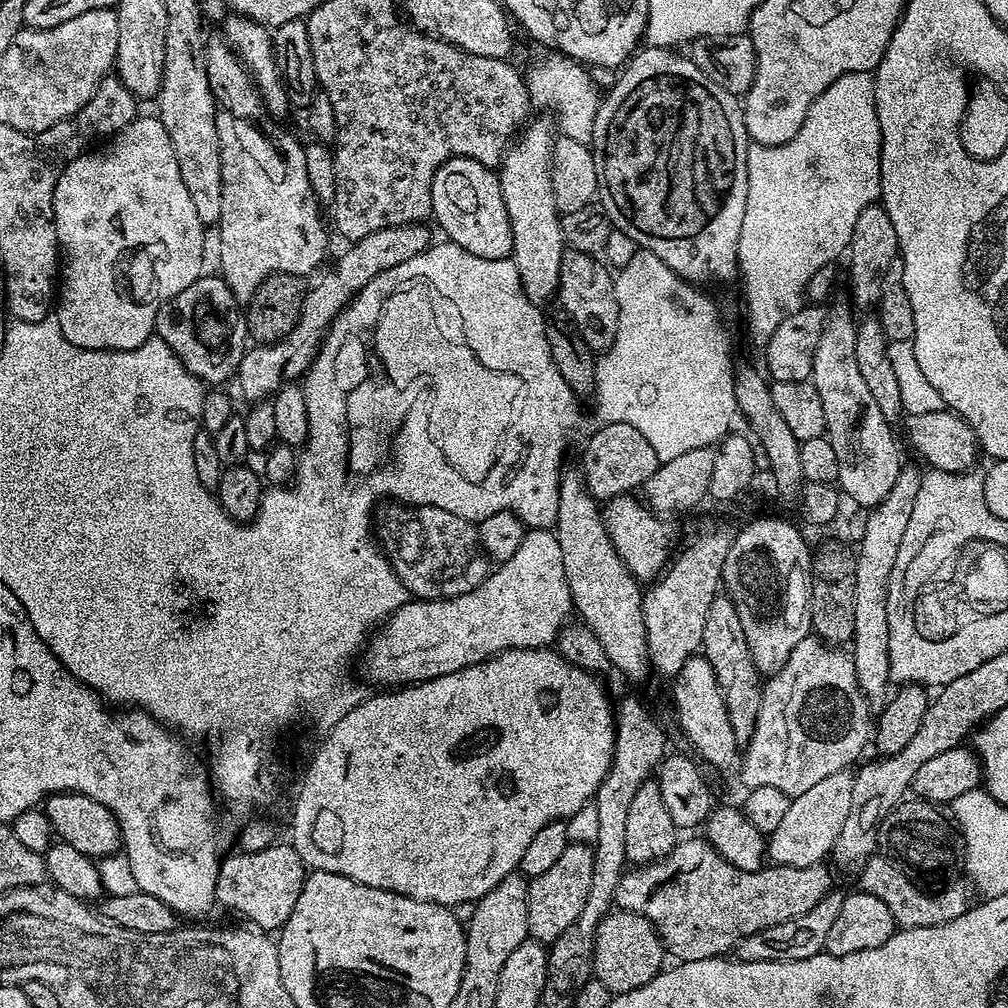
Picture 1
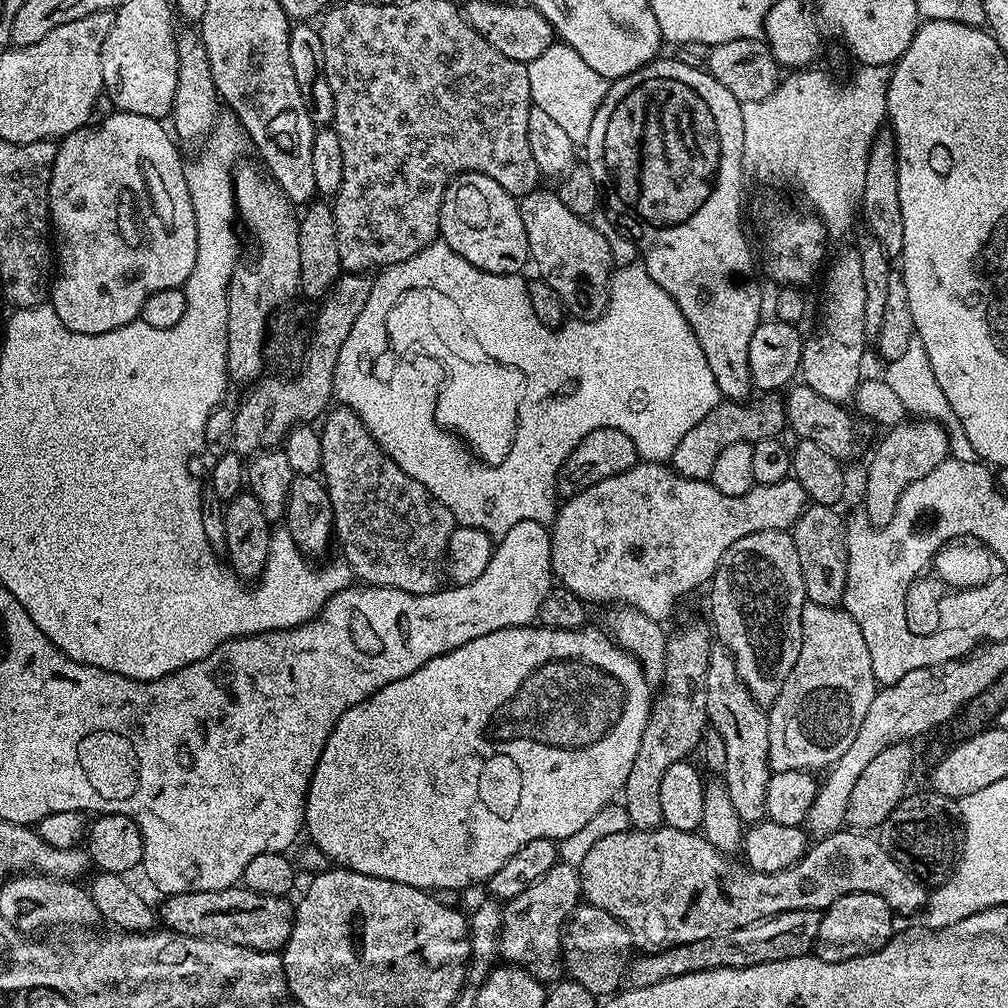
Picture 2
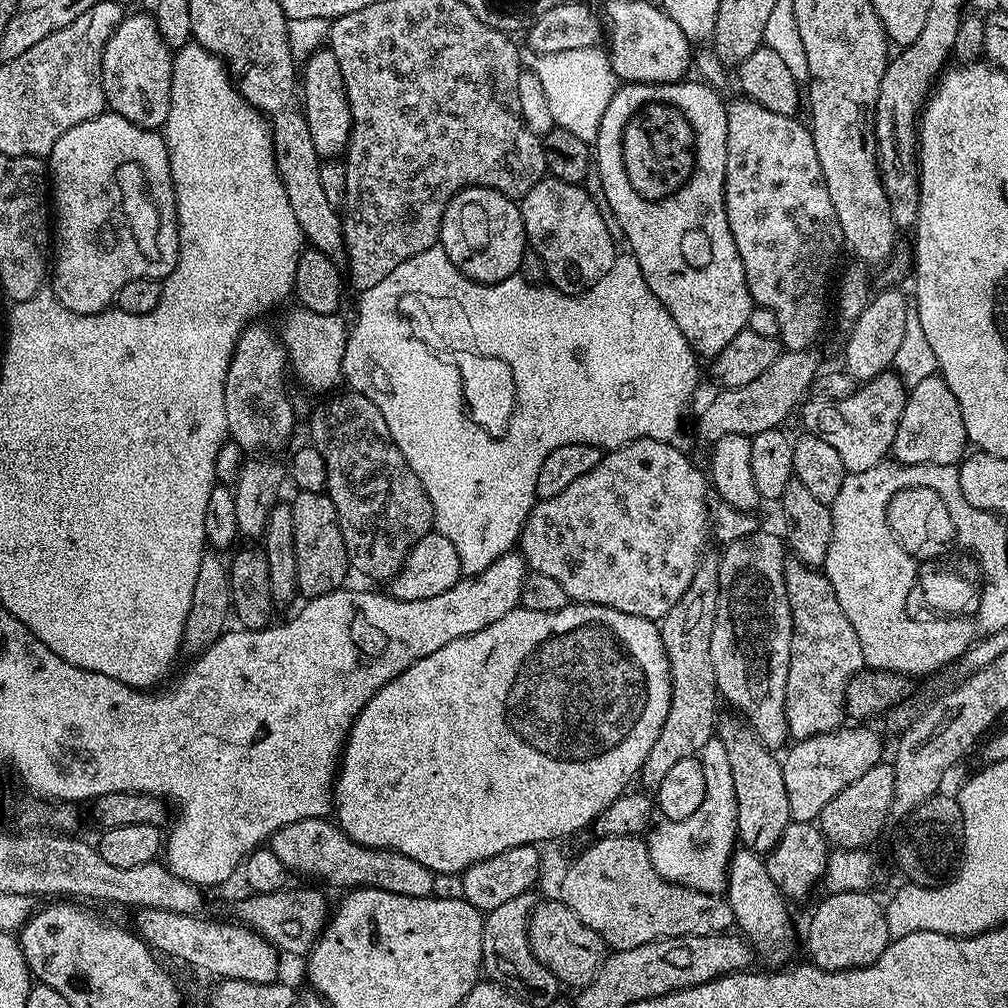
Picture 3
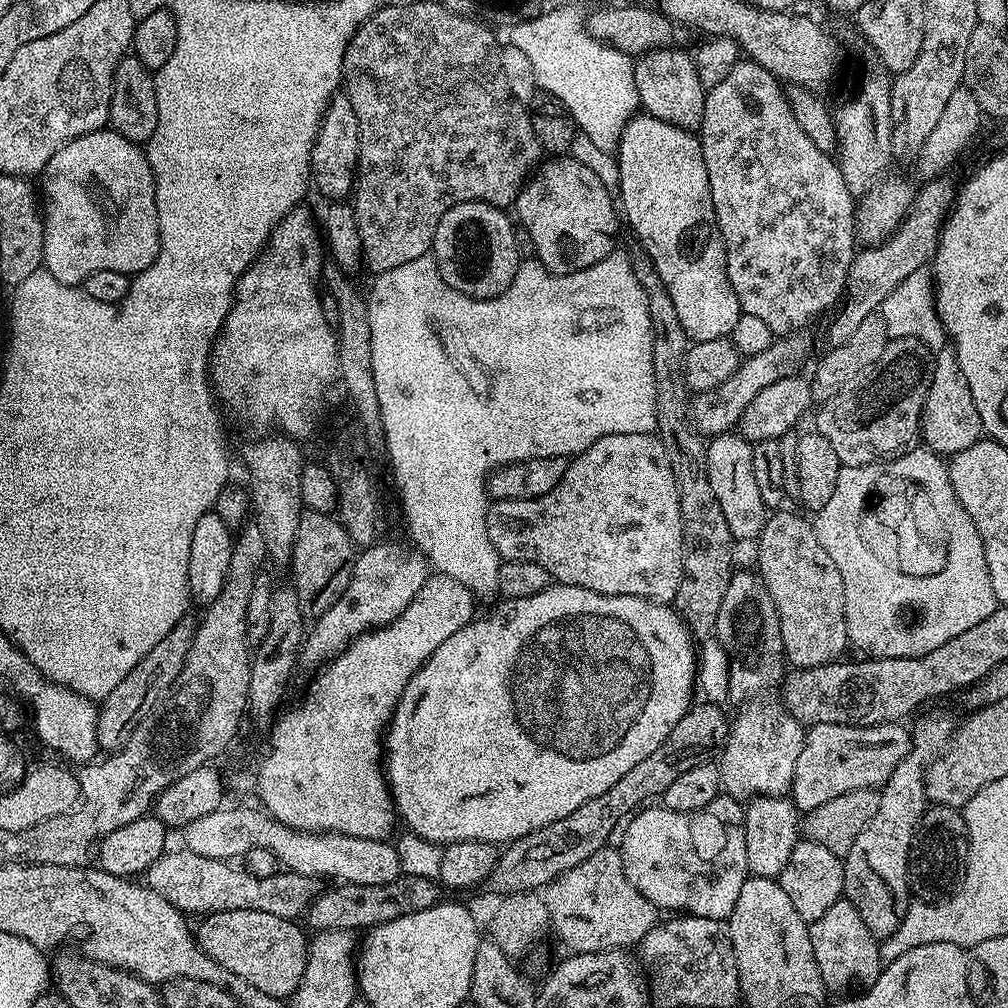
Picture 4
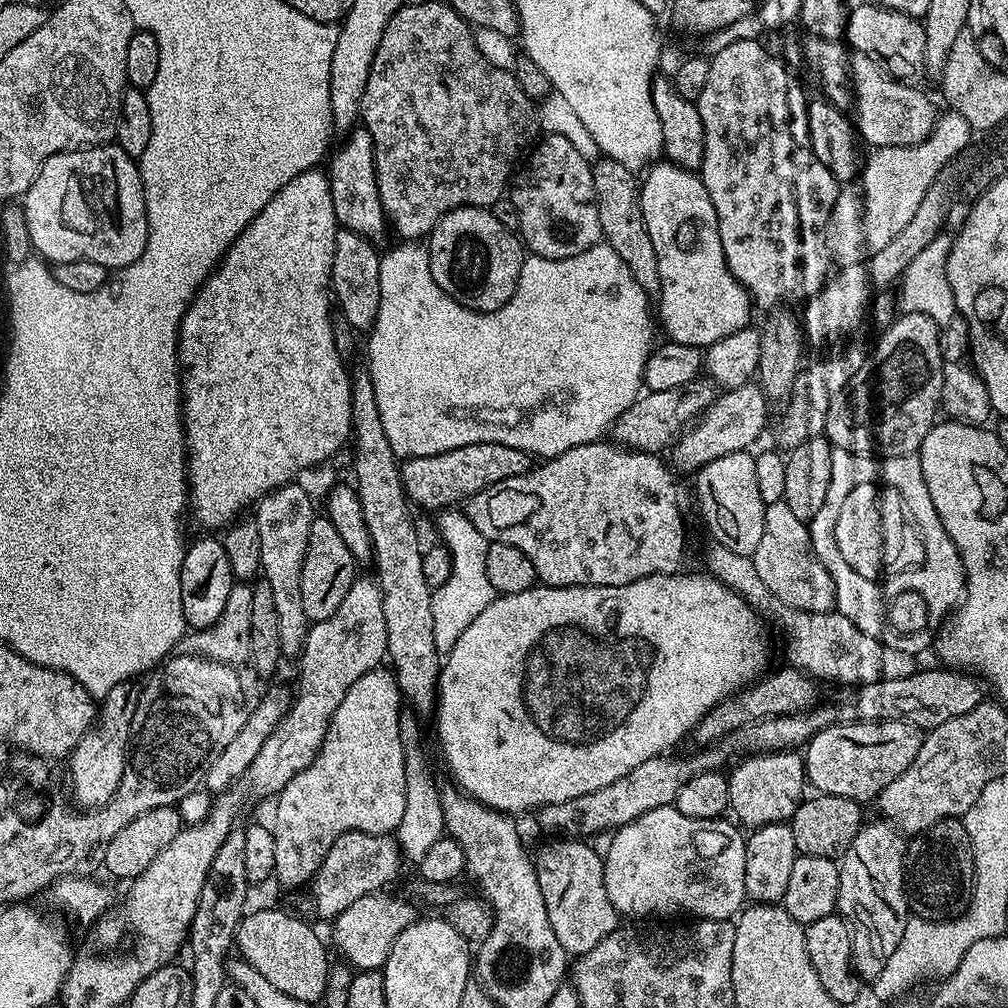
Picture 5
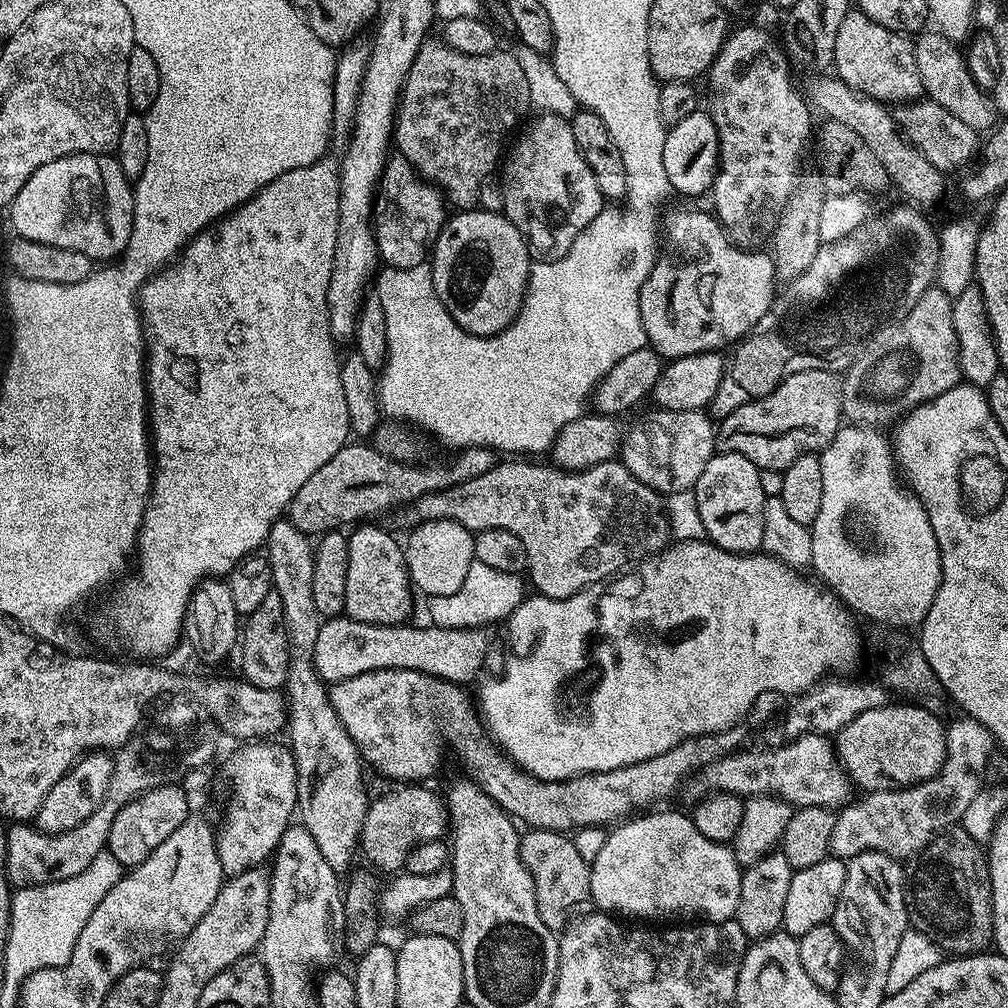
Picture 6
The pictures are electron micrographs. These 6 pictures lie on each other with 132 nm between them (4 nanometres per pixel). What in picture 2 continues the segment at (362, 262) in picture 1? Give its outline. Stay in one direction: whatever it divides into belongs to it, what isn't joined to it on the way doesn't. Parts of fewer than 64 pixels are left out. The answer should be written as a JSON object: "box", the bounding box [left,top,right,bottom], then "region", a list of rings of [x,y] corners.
{"box":[232,272,372,458],"region":[[[344,272],[327,296],[319,301],[320,313],[314,316],[308,353],[298,368],[300,373],[297,376],[264,374],[251,385],[250,390],[245,391],[248,393],[241,398],[240,404],[235,405],[232,451],[237,456],[250,458],[264,448],[283,445],[298,425],[319,421],[329,411],[334,400],[334,368],[338,363],[339,351],[353,329],[358,314],[362,313],[366,298],[370,298],[372,281],[371,275],[362,272]]]}

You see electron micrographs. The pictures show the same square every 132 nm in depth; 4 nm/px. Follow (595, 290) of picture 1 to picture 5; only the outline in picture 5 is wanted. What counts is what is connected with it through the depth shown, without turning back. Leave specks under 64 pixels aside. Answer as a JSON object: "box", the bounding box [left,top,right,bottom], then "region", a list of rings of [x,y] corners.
{"box":[510,134,602,260],"region":[[[549,134],[543,138],[544,141],[541,139],[527,153],[526,159],[523,161],[523,164],[525,163],[524,169],[522,169],[522,164],[519,171],[515,173],[510,184],[510,197],[518,210],[521,223],[518,232],[526,245],[527,251],[534,256],[561,260],[562,258],[570,258],[574,254],[582,254],[596,244],[601,243],[602,240],[598,210],[596,209],[596,195],[594,194],[592,164],[578,154],[578,151],[574,150],[574,145],[569,139]]]}

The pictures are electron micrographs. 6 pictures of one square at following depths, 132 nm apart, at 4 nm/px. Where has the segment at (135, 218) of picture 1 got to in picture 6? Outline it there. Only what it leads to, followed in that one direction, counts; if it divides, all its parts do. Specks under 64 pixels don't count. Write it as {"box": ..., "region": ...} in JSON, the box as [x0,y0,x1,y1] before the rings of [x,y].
{"box":[7,152,134,262],"region":[[[79,152],[38,166],[38,170],[26,178],[26,186],[18,190],[7,212],[13,222],[13,233],[21,240],[46,242],[46,246],[62,246],[62,250],[78,250],[78,254],[86,254],[93,262],[112,262],[130,242],[134,222],[133,191],[115,155]]]}

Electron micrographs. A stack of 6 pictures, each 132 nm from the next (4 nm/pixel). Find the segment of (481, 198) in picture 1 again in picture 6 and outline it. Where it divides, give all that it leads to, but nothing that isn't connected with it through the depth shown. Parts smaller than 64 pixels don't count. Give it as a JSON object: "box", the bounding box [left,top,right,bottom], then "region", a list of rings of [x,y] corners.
{"box":[430,210,530,336],"region":[[[460,210],[457,216],[449,215],[444,229],[438,234],[430,249],[430,267],[434,288],[442,305],[450,312],[450,317],[462,329],[472,335],[497,336],[506,326],[514,322],[524,301],[524,291],[528,289],[528,269],[530,253],[528,241],[520,231],[509,222],[507,216],[499,212],[481,210]]]}

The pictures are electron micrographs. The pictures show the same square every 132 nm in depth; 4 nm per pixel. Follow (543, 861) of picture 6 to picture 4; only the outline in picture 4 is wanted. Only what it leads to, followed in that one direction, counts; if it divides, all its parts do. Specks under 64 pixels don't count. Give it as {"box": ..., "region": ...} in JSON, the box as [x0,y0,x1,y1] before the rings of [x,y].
{"box":[543,847,658,953],"region":[[[615,847],[599,848],[574,870],[566,870],[543,889],[551,931],[573,953],[628,950],[658,923],[658,909],[630,886],[622,858]]]}

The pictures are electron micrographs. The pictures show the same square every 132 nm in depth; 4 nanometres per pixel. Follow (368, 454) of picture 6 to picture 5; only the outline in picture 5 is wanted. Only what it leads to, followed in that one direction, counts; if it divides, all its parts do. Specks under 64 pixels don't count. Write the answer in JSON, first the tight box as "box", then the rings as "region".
{"box":[400,442,533,510],"region":[[[478,442],[476,445],[462,446],[446,450],[437,456],[414,457],[403,461],[400,478],[404,482],[404,492],[413,505],[421,504],[424,508],[448,510],[459,502],[466,502],[474,494],[502,482],[502,478],[518,478],[533,467],[531,455],[514,446],[502,445],[501,442]]]}

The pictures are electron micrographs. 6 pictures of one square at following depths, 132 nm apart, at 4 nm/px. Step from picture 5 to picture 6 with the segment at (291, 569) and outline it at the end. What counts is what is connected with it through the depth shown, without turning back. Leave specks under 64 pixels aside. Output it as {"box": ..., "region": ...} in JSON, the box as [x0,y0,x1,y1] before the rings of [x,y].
{"box":[266,518,370,874],"region":[[[281,518],[274,522],[266,541],[266,551],[272,567],[272,587],[282,598],[282,610],[286,618],[286,634],[288,635],[288,653],[290,666],[288,667],[288,683],[286,685],[286,707],[288,719],[286,721],[286,736],[289,736],[292,757],[296,763],[296,802],[298,805],[298,820],[318,842],[318,850],[322,850],[322,858],[330,862],[330,866],[338,874],[349,871],[348,863],[352,855],[357,855],[360,843],[360,831],[368,813],[370,795],[364,789],[364,770],[360,751],[356,743],[350,738],[346,726],[338,718],[332,705],[332,697],[325,681],[321,680],[314,666],[314,642],[318,642],[318,630],[322,617],[318,606],[314,606],[314,551],[313,541],[309,533],[298,530],[292,521]]]}

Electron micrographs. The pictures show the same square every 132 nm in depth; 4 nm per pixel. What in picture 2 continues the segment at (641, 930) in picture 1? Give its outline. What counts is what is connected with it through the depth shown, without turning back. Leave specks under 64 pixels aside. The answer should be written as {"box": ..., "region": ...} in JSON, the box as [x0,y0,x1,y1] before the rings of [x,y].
{"box":[562,902,633,998],"region":[[[587,902],[576,905],[562,933],[562,968],[567,979],[586,986],[598,998],[607,998],[625,983],[633,959],[632,935],[614,914],[606,914],[606,910]]]}

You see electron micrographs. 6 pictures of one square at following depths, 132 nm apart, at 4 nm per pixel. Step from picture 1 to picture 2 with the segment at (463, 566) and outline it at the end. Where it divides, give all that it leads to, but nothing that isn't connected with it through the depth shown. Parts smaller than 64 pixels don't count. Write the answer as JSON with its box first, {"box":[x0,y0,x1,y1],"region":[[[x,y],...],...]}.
{"box":[318,406,458,594],"region":[[[336,406],[331,409],[323,417],[322,423],[318,428],[320,441],[322,442],[322,466],[320,472],[324,481],[325,488],[328,489],[328,497],[330,498],[330,506],[332,507],[332,526],[334,529],[335,539],[338,541],[338,548],[344,551],[342,556],[343,563],[352,569],[352,575],[357,581],[363,582],[365,585],[374,588],[393,588],[394,590],[402,590],[410,594],[430,594],[437,591],[441,587],[442,577],[446,572],[446,557],[448,555],[448,543],[450,542],[450,534],[458,526],[455,517],[452,516],[450,510],[442,503],[442,501],[432,496],[430,490],[426,486],[422,486],[421,482],[416,481],[410,474],[404,473],[391,457],[380,448],[378,441],[371,436],[367,430],[359,414],[352,408]]]}

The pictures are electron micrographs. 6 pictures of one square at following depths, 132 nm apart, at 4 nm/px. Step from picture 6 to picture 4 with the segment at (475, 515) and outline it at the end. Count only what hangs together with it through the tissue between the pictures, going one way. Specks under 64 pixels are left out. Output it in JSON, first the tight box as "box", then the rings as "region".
{"box":[488,434,684,605],"region":[[[610,434],[606,438],[598,438],[594,446],[585,452],[575,453],[569,459],[566,474],[562,474],[562,482],[550,490],[550,494],[542,494],[537,500],[497,500],[488,510],[488,533],[490,542],[494,542],[494,550],[504,560],[525,560],[538,562],[542,570],[552,575],[557,584],[582,586],[586,590],[594,590],[603,596],[637,596],[654,600],[658,604],[671,605],[678,594],[678,586],[682,582],[684,567],[682,566],[682,510],[678,498],[678,486],[674,482],[674,470],[670,470],[670,458],[666,454],[666,446],[659,435],[646,434]]]}

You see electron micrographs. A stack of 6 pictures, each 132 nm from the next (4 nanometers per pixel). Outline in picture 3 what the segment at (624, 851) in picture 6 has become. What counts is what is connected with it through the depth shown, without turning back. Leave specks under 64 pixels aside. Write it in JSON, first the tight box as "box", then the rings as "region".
{"box":[646,750,738,894],"region":[[[705,750],[698,756],[702,762],[702,775],[706,777],[706,798],[702,798],[702,806],[698,806],[690,818],[664,820],[660,825],[657,823],[647,833],[646,843],[650,862],[662,878],[699,892],[720,894],[727,889],[728,867],[732,853],[738,847],[738,802],[734,798],[730,758],[722,750],[712,751]]]}

